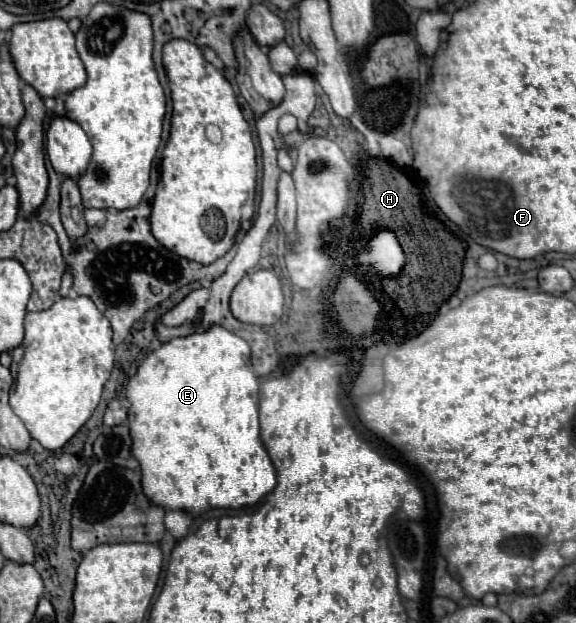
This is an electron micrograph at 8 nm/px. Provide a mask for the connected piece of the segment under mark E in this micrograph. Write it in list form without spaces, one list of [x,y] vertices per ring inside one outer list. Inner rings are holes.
[[[210,325],[204,333],[192,333],[186,337],[176,337],[168,343],[162,343],[156,351],[152,351],[138,367],[136,375],[130,377],[126,387],[126,397],[130,401],[128,409],[128,423],[130,423],[130,435],[132,435],[132,455],[138,459],[142,469],[142,487],[146,497],[154,505],[162,505],[164,509],[184,509],[190,515],[200,515],[208,509],[222,507],[222,509],[242,509],[242,507],[254,507],[264,495],[268,495],[276,487],[276,469],[270,461],[270,455],[266,453],[262,439],[260,439],[260,425],[258,425],[258,379],[250,367],[250,345],[224,329],[222,325]]]

